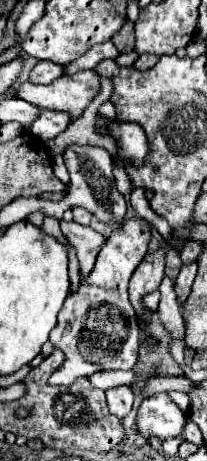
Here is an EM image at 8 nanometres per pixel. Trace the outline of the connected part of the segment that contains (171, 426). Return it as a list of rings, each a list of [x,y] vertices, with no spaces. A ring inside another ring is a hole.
[[[154,394],[144,398],[136,414],[136,430],[146,440],[178,438],[182,436],[186,422],[188,414],[182,412],[168,394]]]

